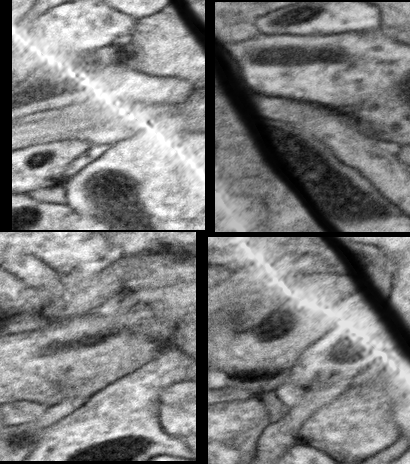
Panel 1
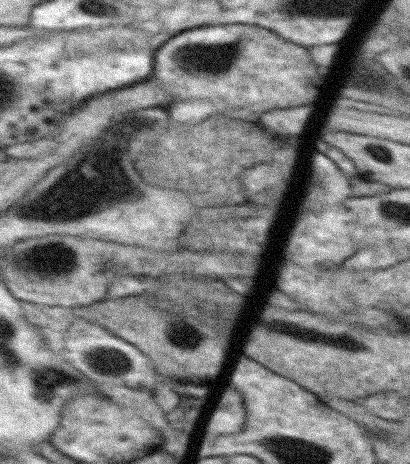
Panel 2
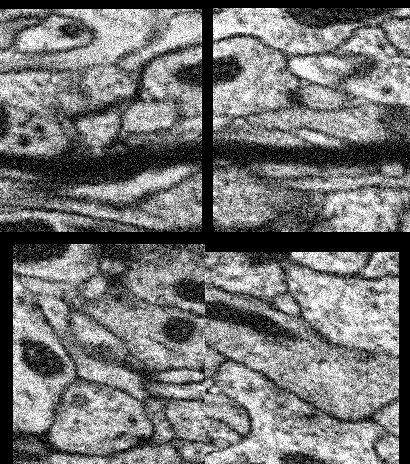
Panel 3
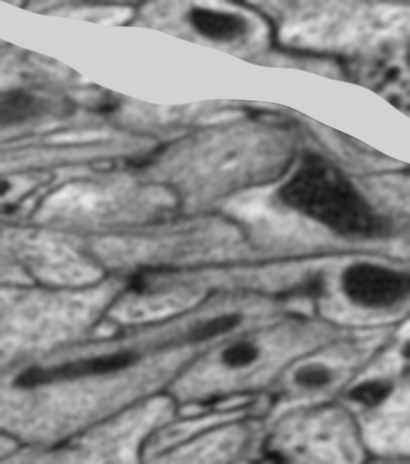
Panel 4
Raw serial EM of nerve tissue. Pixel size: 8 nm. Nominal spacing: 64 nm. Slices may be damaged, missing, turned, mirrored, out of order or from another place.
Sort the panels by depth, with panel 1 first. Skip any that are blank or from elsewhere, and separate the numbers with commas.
1, 2, 4, 3

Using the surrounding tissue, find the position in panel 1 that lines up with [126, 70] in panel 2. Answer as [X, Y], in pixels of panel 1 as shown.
[270, 79]

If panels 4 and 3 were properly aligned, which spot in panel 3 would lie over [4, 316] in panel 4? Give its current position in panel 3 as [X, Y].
[391, 309]

